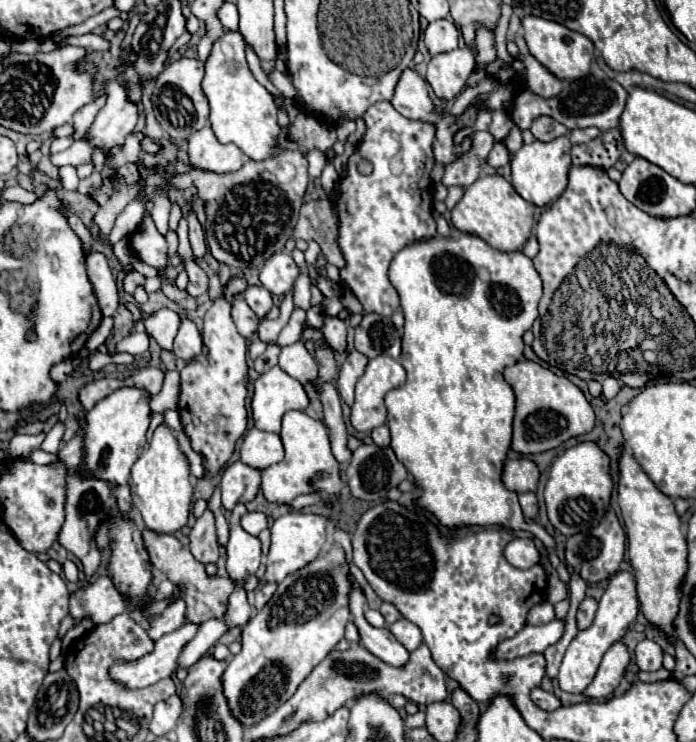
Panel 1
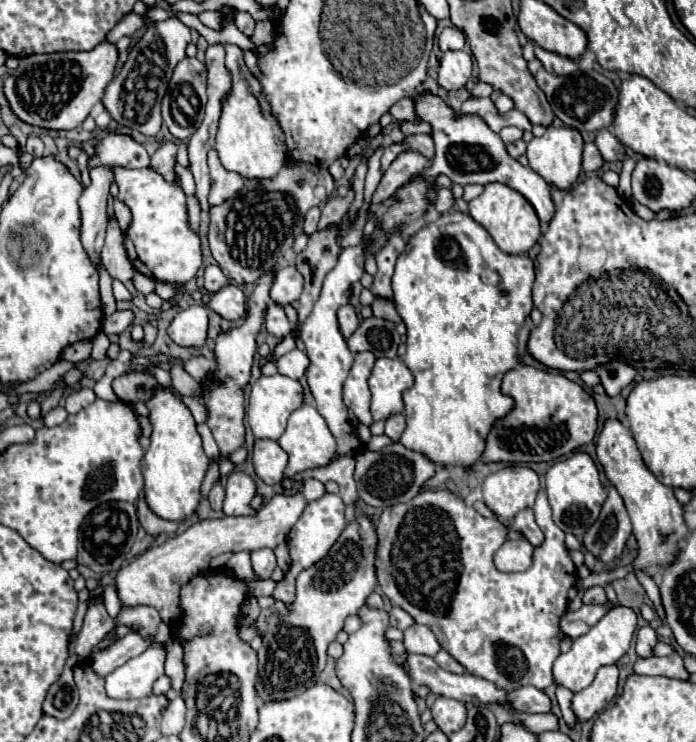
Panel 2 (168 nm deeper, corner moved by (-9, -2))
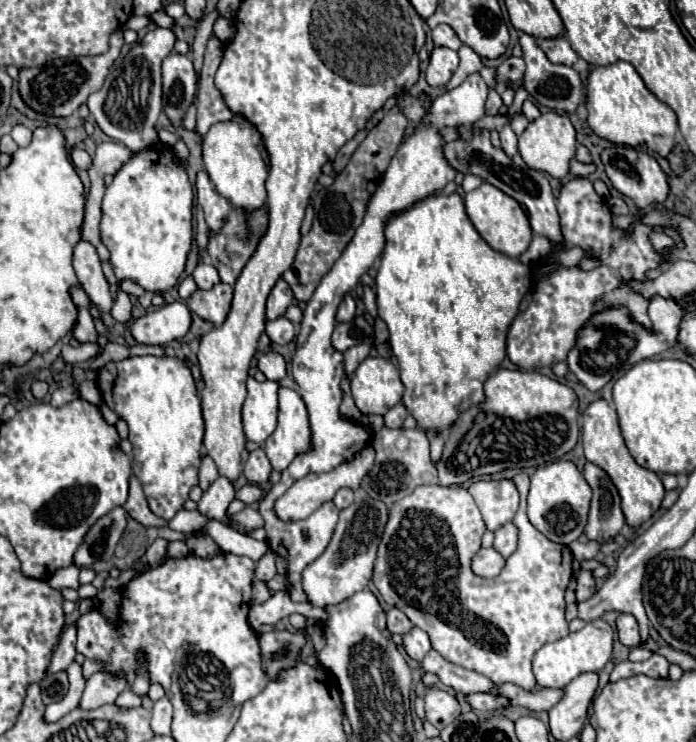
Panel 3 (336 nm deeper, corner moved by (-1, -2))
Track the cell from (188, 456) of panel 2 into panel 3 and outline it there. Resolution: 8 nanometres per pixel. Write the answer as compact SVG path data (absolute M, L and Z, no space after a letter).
M135 355L123 361L111 361L105 367L101 367L97 371L97 385L103 395L103 401L129 427L129 441L133 445L133 473L143 485L151 511L163 519L171 519L183 507L191 487L199 483L197 473L203 447L203 417L201 417L201 397L197 393L191 369L181 357Z

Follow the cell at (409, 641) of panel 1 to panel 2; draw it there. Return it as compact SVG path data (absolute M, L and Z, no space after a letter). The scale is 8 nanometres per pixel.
M411 625L409 629L403 631L405 633L405 649L409 653L421 653L421 655L429 655L433 657L441 647L439 647L439 641L435 639L433 631L425 625Z

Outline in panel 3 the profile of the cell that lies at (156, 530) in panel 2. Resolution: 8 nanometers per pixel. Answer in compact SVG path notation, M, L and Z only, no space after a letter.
M131 475L131 479L129 479L129 499L127 499L127 503L123 507L141 525L147 525L147 527L163 527L163 525L167 525L165 519L157 517L149 509L147 499L145 499L143 489L141 489L141 483L139 483L139 479L135 475Z

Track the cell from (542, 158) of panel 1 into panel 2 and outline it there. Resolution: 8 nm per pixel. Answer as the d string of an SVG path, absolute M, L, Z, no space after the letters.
M547 127L543 137L533 137L527 145L527 159L529 167L541 175L549 185L557 189L569 189L581 173L581 151L583 151L583 139L579 131L573 131L571 127Z

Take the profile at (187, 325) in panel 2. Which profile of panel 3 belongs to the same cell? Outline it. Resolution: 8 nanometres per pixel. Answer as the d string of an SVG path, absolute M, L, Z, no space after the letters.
M183 301L167 303L129 323L129 331L137 343L167 345L185 337L191 327L191 311Z

